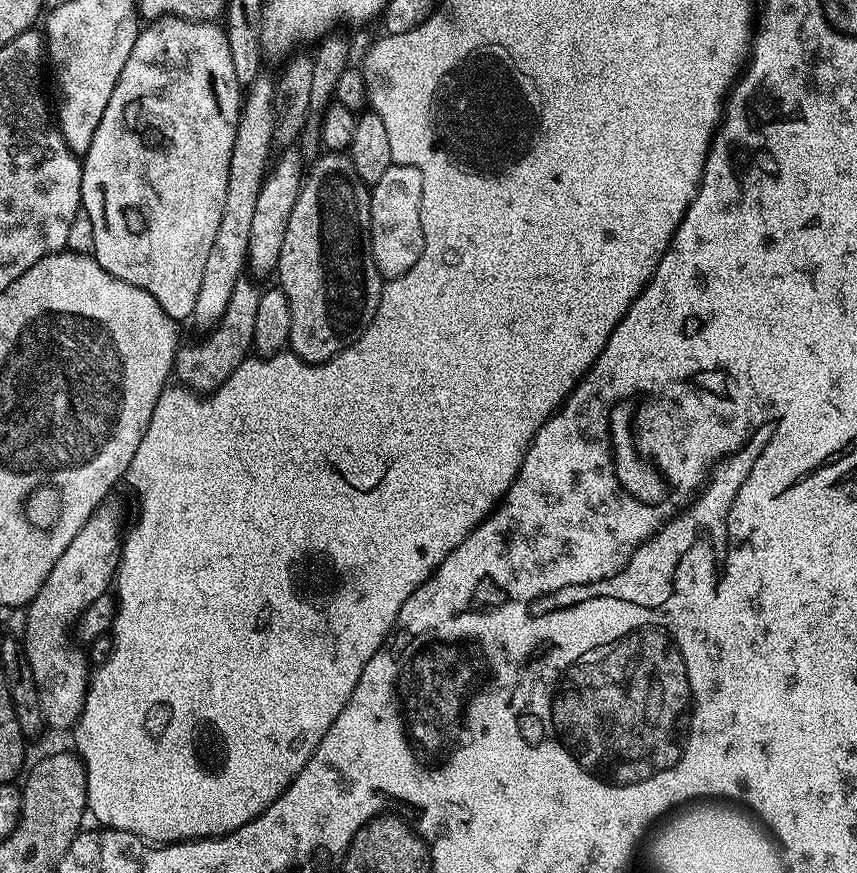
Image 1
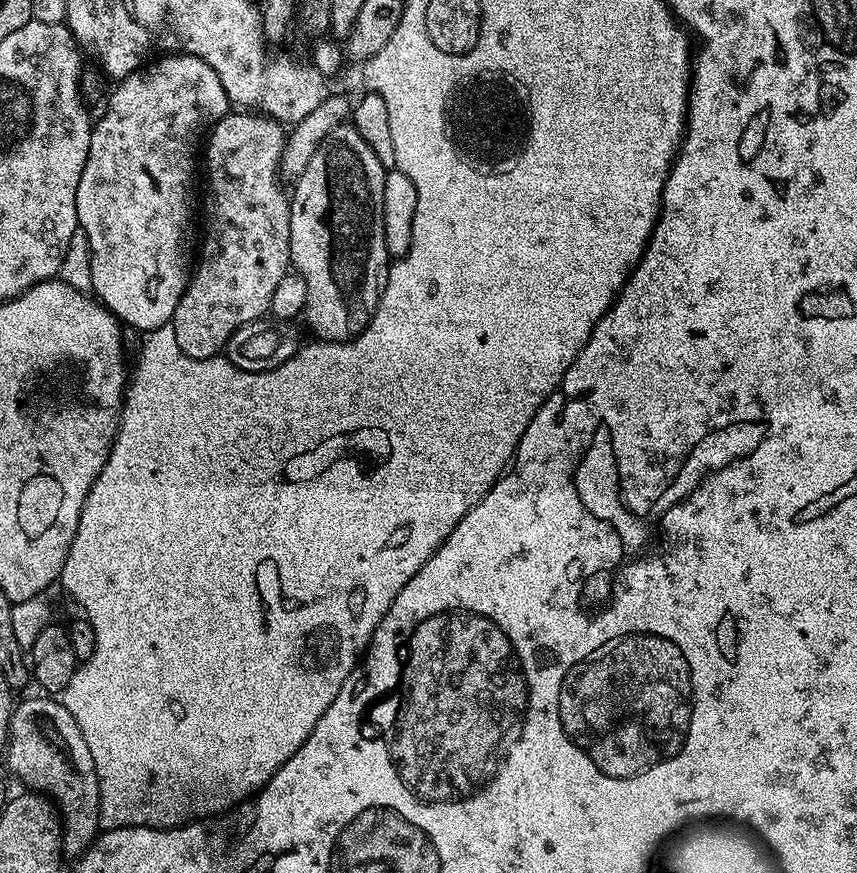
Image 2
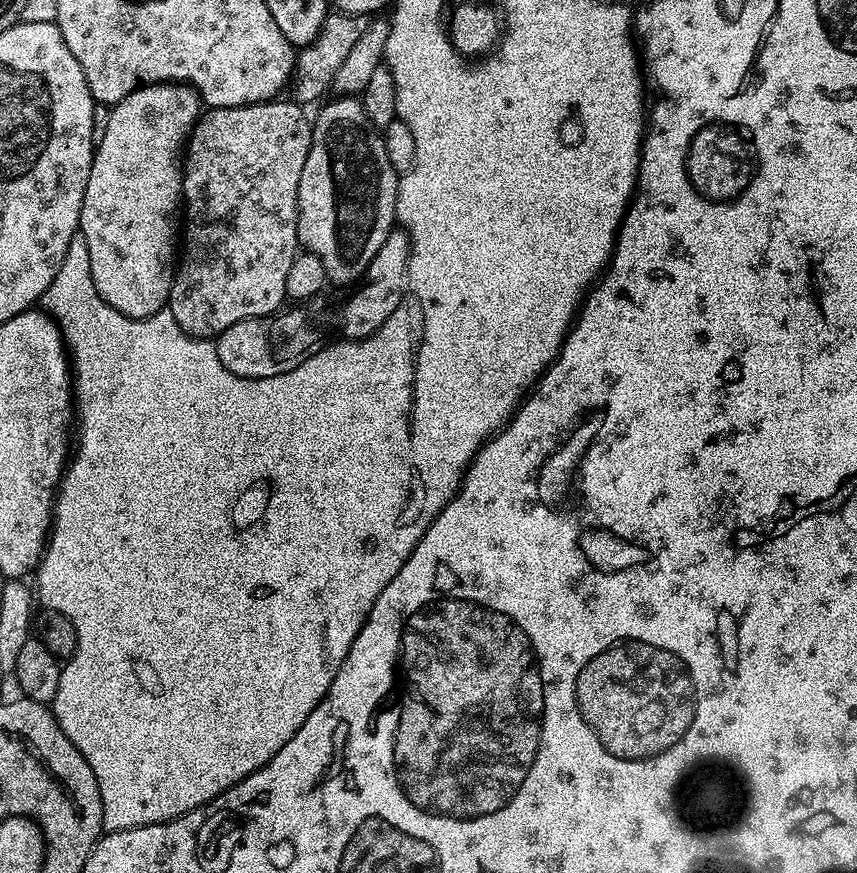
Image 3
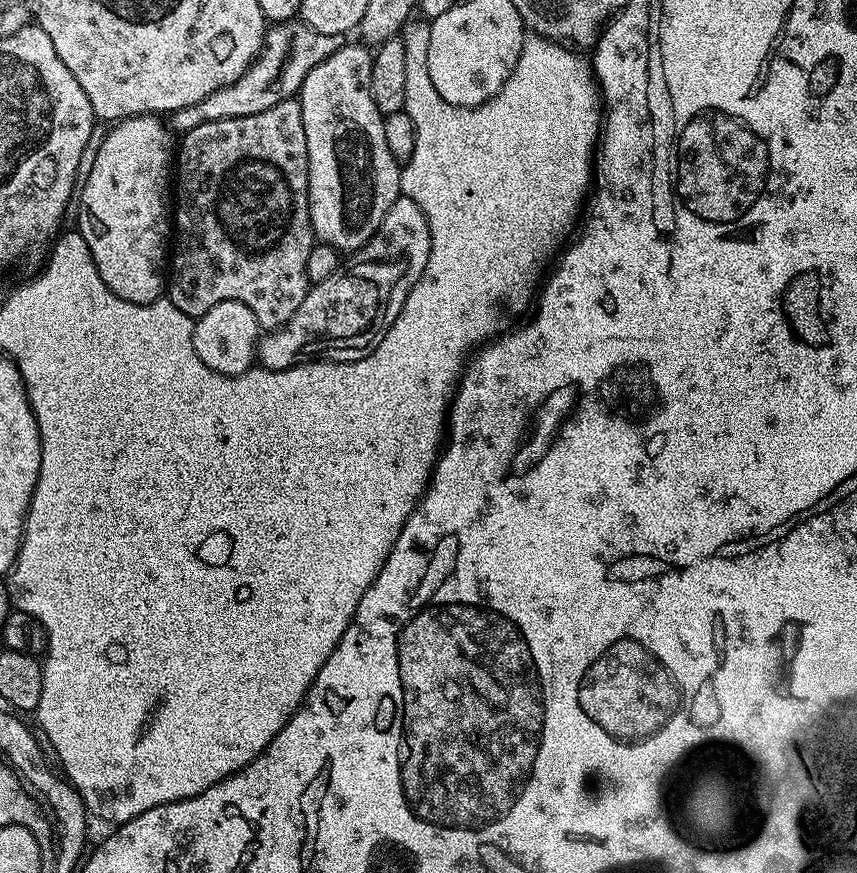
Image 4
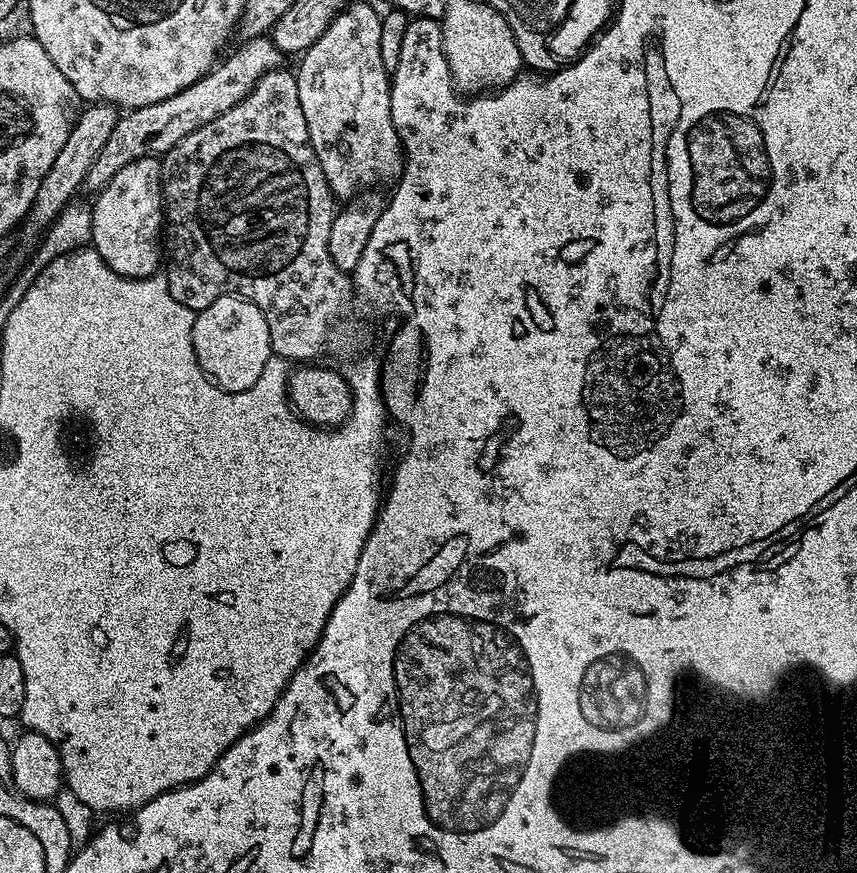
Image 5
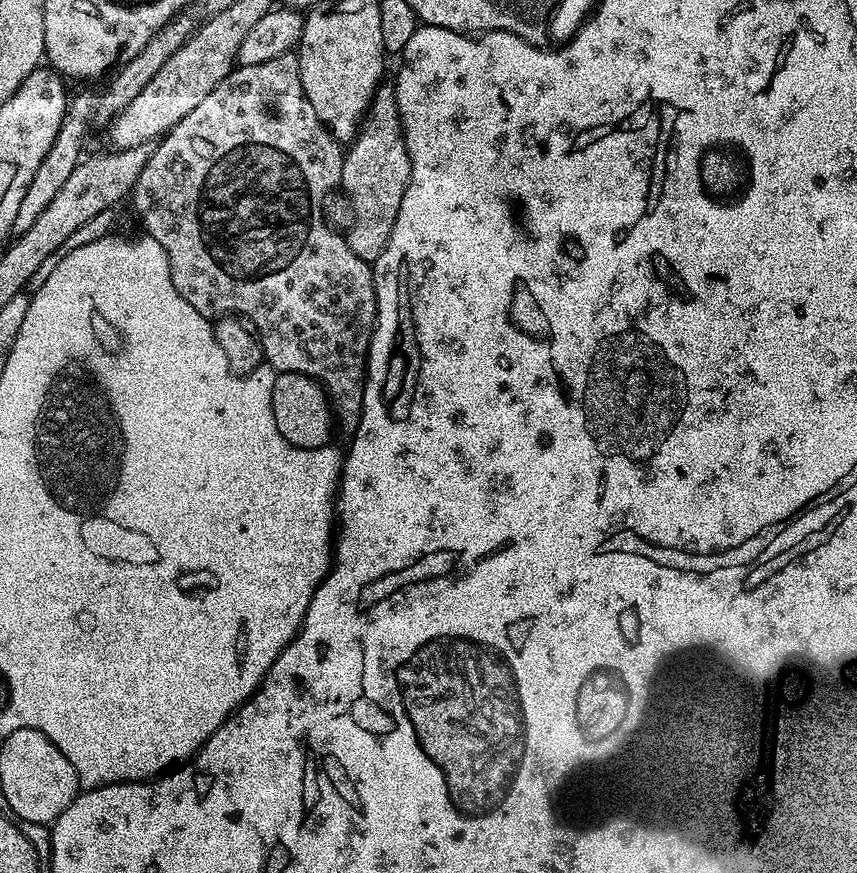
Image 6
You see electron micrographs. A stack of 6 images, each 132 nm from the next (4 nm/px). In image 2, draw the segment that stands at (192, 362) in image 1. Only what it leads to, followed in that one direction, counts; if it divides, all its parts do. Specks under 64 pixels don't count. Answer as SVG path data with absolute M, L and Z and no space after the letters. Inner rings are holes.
M232 110L227 116L224 116L217 124L212 125L206 136L206 143L202 148L202 168L208 171L208 201L204 204L204 241L198 244L198 256L200 252L200 261L195 261L194 271L191 273L186 290L178 302L171 318L174 338L178 338L178 346L182 354L190 358L205 360L211 356L219 356L228 347L228 339L235 334L242 326L250 322L267 317L270 312L270 298L274 298L274 290L278 287L278 282L290 271L292 259L290 258L290 203L289 193L284 192L285 185L282 183L282 177L279 173L280 160L284 157L284 141L286 139L285 125L279 120L273 120L271 116L263 114L253 114L248 110Z

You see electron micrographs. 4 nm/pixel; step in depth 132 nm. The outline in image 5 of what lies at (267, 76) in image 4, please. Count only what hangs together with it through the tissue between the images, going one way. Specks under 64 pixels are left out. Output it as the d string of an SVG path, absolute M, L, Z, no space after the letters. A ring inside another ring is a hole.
M267 35L244 40L241 45L237 52L229 51L216 67L198 78L198 82L174 94L174 98L162 98L162 102L154 102L154 106L125 111L117 119L106 146L98 150L98 158L94 158L94 166L90 166L83 187L89 188L89 193L95 194L106 187L114 174L122 170L122 166L147 156L163 157L165 152L178 146L178 142L182 142L186 134L194 134L194 130L206 126L206 122L212 122L214 118L218 118L218 114L226 114L226 110L238 106L238 102L242 102L242 98L254 91L257 82L267 72L275 72L281 67L282 53Z

